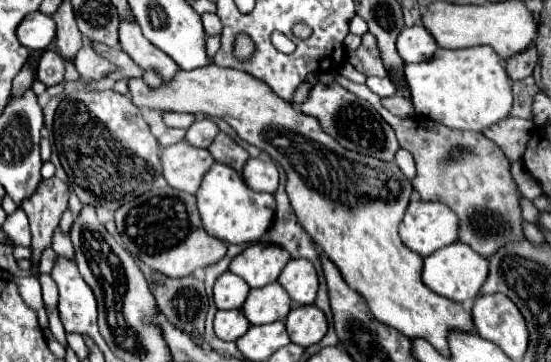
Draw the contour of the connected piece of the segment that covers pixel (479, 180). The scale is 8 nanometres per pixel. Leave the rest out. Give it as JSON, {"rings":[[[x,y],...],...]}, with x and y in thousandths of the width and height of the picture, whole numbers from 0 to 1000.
{"rings":[[[612,207],[608,224],[648,268],[670,279],[717,356],[724,401],[739,412],[757,450],[757,483],[750,494],[753,528],[760,528],[768,555],[800,555],[829,588],[837,671],[851,677],[877,710],[891,710],[920,666],[949,660],[942,572],[946,533],[924,478],[920,434],[895,390],[887,390],[877,367],[829,362],[789,334],[724,329],[691,296],[691,273],[666,235],[637,229],[623,207]]]}

